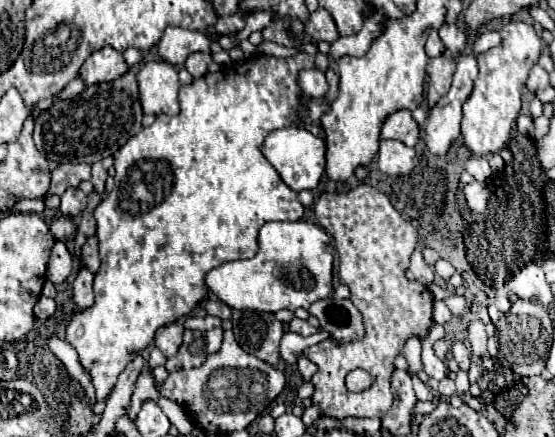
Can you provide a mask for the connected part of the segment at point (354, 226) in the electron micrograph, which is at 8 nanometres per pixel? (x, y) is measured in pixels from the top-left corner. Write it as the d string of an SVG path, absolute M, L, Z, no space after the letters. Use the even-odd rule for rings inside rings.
M359 184L357 188L353 188L345 194L321 194L321 198L315 204L315 216L317 216L317 224L325 232L329 232L335 240L335 248L339 254L339 282L351 290L351 302L355 302L355 306L363 314L365 338L357 340L353 344L347 344L345 348L327 348L327 340L325 340L303 352L319 368L311 378L311 382L315 386L313 402L317 402L321 406L325 416L339 418L339 420L347 418L347 416L383 418L385 412L389 412L389 408L393 404L391 376L395 372L395 358L399 354L403 354L405 342L409 338L423 340L429 336L429 330L433 326L433 318L431 318L433 294L429 292L429 288L425 284L409 282L405 278L405 270L409 266L409 256L417 242L417 230L413 228L413 224L409 220L405 220L393 208L393 204L389 202L389 198L385 194L381 194L377 188L367 186L367 184ZM355 368L363 368L375 378L373 386L363 390L361 394L353 394L345 388L345 376L347 376L347 372L351 372Z

